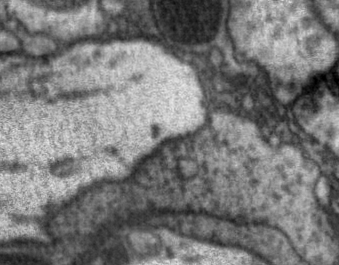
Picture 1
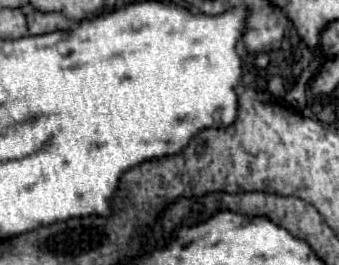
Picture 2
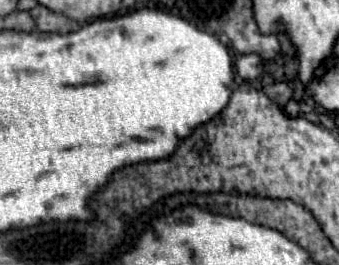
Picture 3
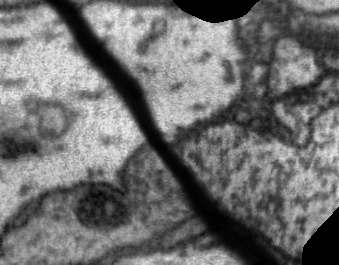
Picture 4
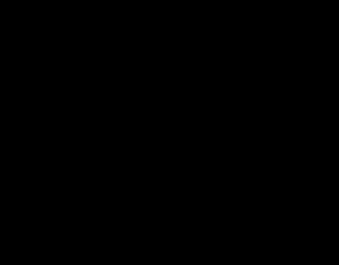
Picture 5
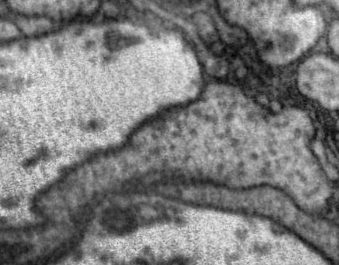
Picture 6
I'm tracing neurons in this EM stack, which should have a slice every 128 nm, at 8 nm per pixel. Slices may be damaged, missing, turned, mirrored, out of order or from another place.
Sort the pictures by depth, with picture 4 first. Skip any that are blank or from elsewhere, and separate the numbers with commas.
4, 2, 3, 1, 6

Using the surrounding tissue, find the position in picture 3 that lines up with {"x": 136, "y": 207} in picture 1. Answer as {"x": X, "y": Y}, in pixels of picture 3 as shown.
{"x": 156, "y": 189}

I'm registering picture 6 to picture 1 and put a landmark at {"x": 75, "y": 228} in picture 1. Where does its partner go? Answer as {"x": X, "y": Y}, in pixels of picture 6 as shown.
{"x": 82, "y": 203}

